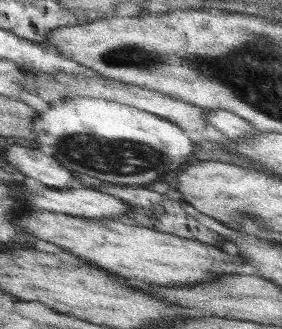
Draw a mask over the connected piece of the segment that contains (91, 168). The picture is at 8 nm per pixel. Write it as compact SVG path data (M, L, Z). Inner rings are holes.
M77 96L75 99L67 102L52 104L49 106L47 111L39 113L39 115L33 119L33 125L31 125L31 128L33 128L33 131L35 132L34 139L38 143L39 149L41 149L43 153L53 156L55 160L65 166L65 168L69 169L69 171L73 171L73 173L83 173L83 175L89 175L89 177L95 177L95 179L100 179L101 181L119 186L144 185L143 183L147 184L149 182L159 180L167 173L171 173L171 171L177 172L182 170L187 165L189 157L193 155L193 151L195 151L195 142L191 141L191 139L189 139L185 134L185 130L182 127L179 127L175 122L162 118L156 113L151 113L133 106L85 96Z

